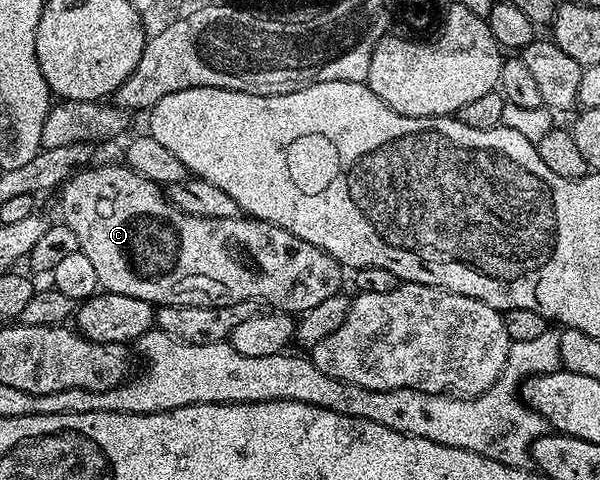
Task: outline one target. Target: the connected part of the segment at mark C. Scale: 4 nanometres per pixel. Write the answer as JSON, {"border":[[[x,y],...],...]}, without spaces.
{"border":[[[127,165],[121,167],[96,167],[89,166],[77,175],[72,176],[64,184],[60,195],[60,211],[62,221],[70,229],[74,229],[74,237],[78,237],[82,253],[86,253],[86,258],[94,265],[94,270],[98,272],[98,281],[101,288],[110,293],[126,293],[126,297],[142,297],[142,301],[151,303],[156,307],[165,307],[166,305],[206,305],[207,307],[221,307],[231,303],[241,303],[247,299],[254,299],[261,304],[269,303],[269,308],[277,311],[287,311],[289,313],[303,313],[314,309],[314,305],[319,305],[326,301],[326,297],[334,297],[341,294],[342,287],[340,282],[343,281],[345,272],[342,270],[340,263],[330,253],[318,249],[318,245],[310,245],[310,241],[302,241],[302,237],[294,237],[281,227],[275,227],[272,223],[267,223],[261,219],[251,217],[241,217],[239,219],[211,219],[210,217],[196,217],[182,213],[168,201],[168,196],[162,190],[161,184],[150,181],[142,177],[139,173],[132,170]]]}

